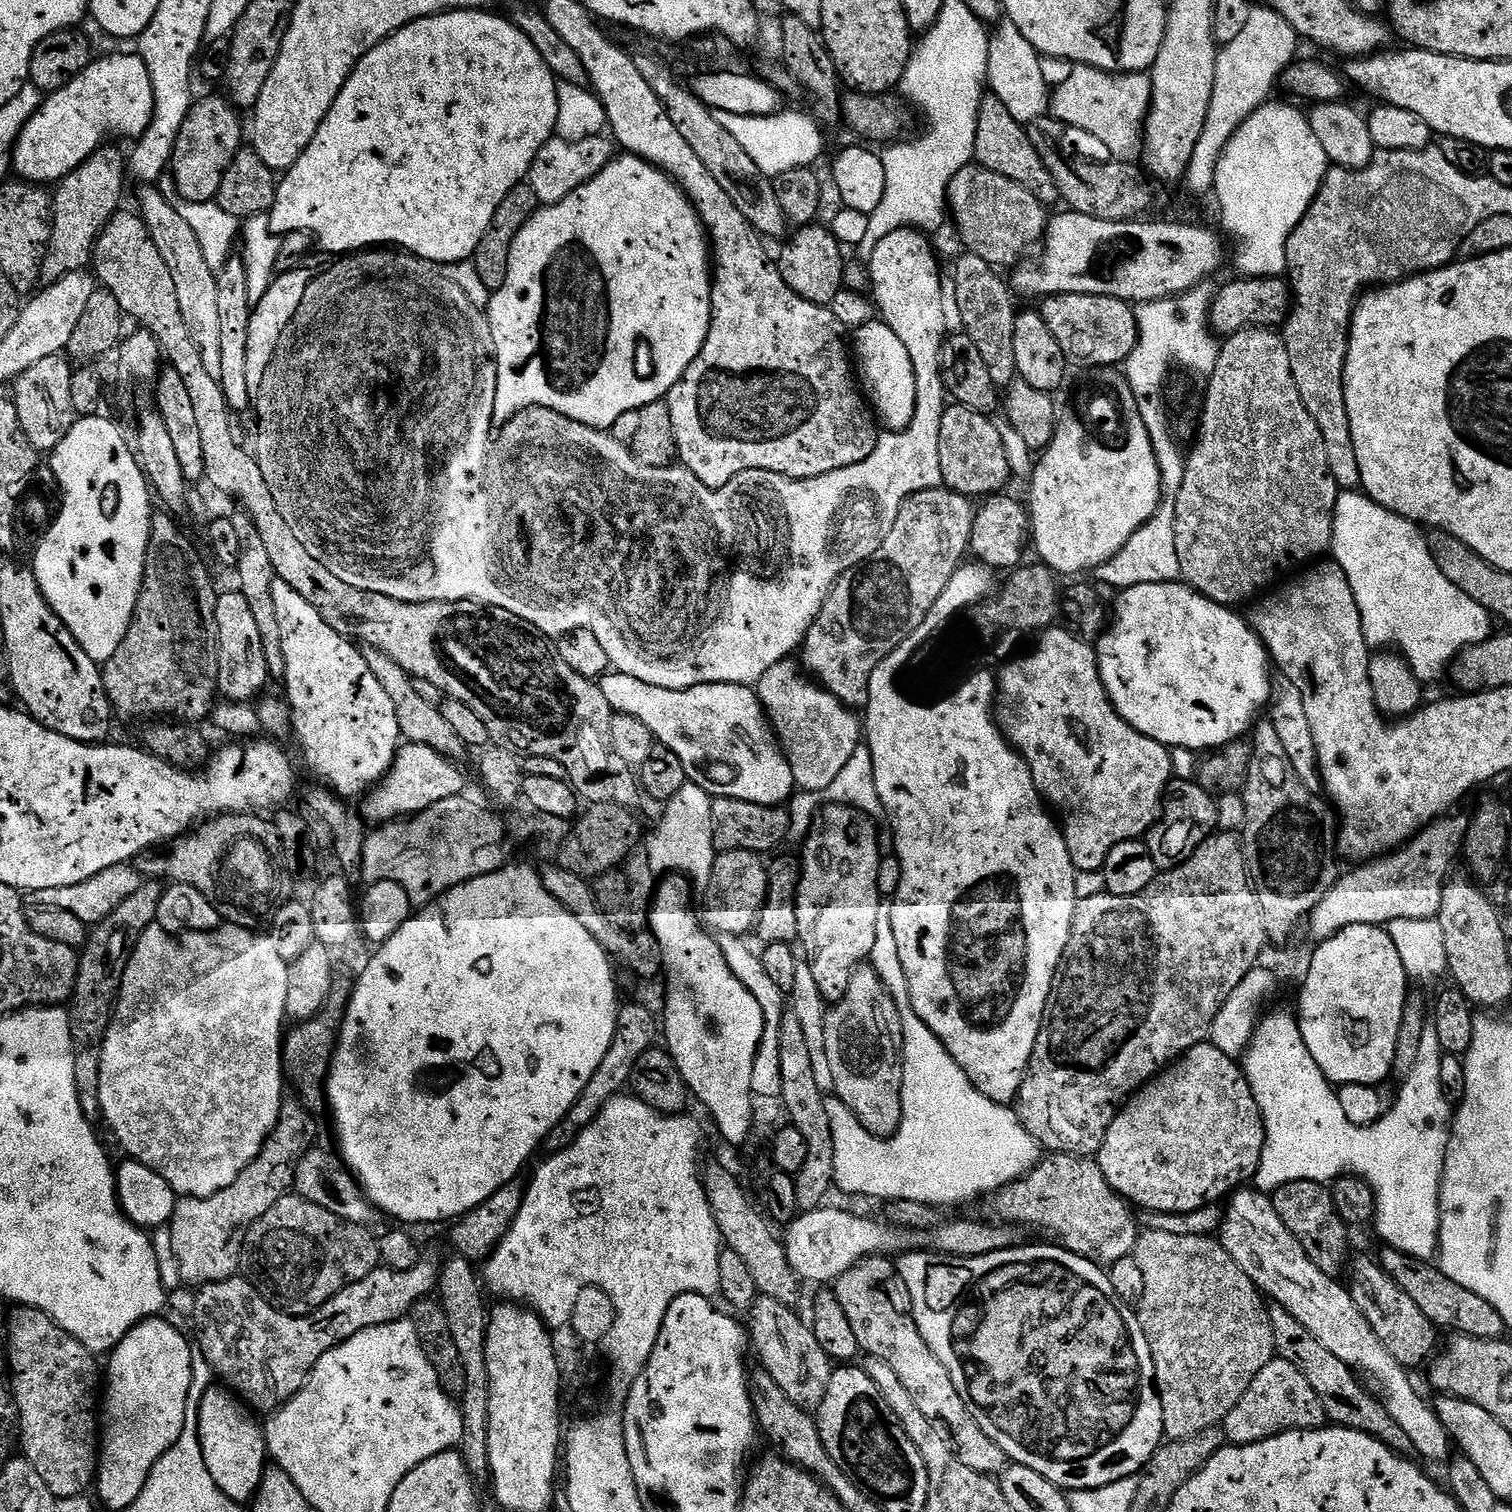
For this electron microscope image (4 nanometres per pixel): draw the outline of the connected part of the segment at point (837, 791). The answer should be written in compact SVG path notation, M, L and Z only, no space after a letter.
M861 744L856 747L853 757L848 759L841 773L830 782L830 786L825 791L801 792L797 791L791 798L788 804L788 817L790 825L787 826L787 845L801 845L808 836L808 831L812 827L817 813L824 807L825 804L840 804L848 805L851 808L857 809L859 812L866 813L878 824L882 824L889 819L888 812L885 806L882 805L881 798L878 797L878 790L874 781L874 766L873 756L866 744Z

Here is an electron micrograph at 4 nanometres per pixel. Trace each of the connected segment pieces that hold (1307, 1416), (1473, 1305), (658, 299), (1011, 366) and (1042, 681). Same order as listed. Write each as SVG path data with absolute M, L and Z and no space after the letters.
M1273 1358L1269 1364L1262 1366L1262 1370L1258 1370L1246 1394L1238 1398L1238 1406L1226 1414L1222 1427L1225 1441L1235 1446L1262 1442L1293 1428L1322 1428L1325 1424L1324 1407L1318 1394L1314 1394L1314 1386L1306 1382L1306 1374L1290 1362Z
M1384 1246L1381 1249L1380 1256L1378 1255L1380 1269L1390 1274L1390 1278L1394 1278L1394 1282L1398 1282L1406 1294L1410 1294L1414 1306L1418 1306L1418 1310L1422 1310L1422 1314L1426 1314L1426 1318L1430 1318L1437 1329L1444 1331L1445 1328L1448 1334L1473 1336L1483 1340L1498 1340L1505 1335L1506 1325L1502 1314L1498 1314L1498 1310L1494 1310L1486 1298L1478 1298L1474 1290L1466 1290L1466 1286L1450 1282L1450 1278L1446 1278L1446 1274L1442 1274L1435 1263L1407 1256L1397 1248Z
M627 154L617 155L610 161L602 171L598 173L592 180L587 180L582 186L578 186L578 190L571 192L566 198L562 198L562 202L557 204L549 204L541 207L533 212L527 222L522 226L522 230L514 238L512 249L510 250L510 262L508 263L508 273L506 274L506 282L494 293L491 293L490 299L487 301L492 311L488 313L488 318L492 326L494 334L494 346L496 347L496 368L500 371L500 404L496 404L496 408L500 408L500 416L508 416L508 411L515 406L525 404L527 402L535 402L548 410L554 410L558 414L565 415L566 418L573 419L574 422L584 423L592 428L603 430L611 430L614 422L618 422L618 418L622 418L622 414L627 412L636 412L642 406L646 406L655 400L665 399L668 391L675 386L682 378L682 374L686 374L686 370L690 366L690 362L694 362L694 358L698 358L698 354L702 350L702 346L706 342L706 334L710 330L710 322L712 321L712 277L710 275L710 244L706 239L706 229L700 222L700 217L696 214L696 209L689 202L684 191L676 185L676 181L661 170L655 168L654 165L648 164L644 160L639 160L637 156L629 156Z
M969 252L957 260L954 268L952 283L955 286L957 295L958 310L961 311L963 333L974 342L974 346L981 351L982 362L985 363L990 373L990 380L994 382L997 389L1004 390L1017 379L1017 362L1014 351L1014 322L1016 321L1017 307L1014 306L1013 295L1009 285L996 274L997 269L990 265L984 258L978 257Z
M1064 626L1043 629L1036 641L1038 641L1036 649L1029 656L1021 655L1019 658L1008 660L1009 670L1004 673L1004 680L1001 682L994 697L994 719L997 726L1000 727L1000 733L1004 735L1004 739L1028 763L1028 769L1034 778L1036 788L1040 791L1041 797L1058 813L1058 820L1062 825L1064 841L1066 842L1066 850L1070 850L1070 858L1074 862L1077 873L1099 872L1103 869L1106 862L1106 854L1110 854L1110 850L1114 850L1114 846L1118 846L1118 842L1139 840L1147 837L1149 830L1156 825L1156 821L1160 818L1160 813L1164 811L1168 785L1174 779L1172 774L1172 753L1165 745L1158 743L1154 738L1146 738L1146 734L1134 730L1134 726L1127 724L1116 713L1116 708L1108 700L1104 683L1100 677L1095 647L1089 641L1080 639Z

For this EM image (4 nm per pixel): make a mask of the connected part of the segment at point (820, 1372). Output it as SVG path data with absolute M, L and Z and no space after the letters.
M757 1295L751 1308L746 1313L746 1331L750 1337L751 1347L754 1349L754 1356L758 1359L759 1367L766 1369L770 1378L778 1382L778 1387L794 1402L794 1406L805 1410L815 1410L820 1407L822 1398L826 1398L826 1386L830 1382L834 1371L833 1361L828 1359L827 1354L818 1346L818 1338L814 1338L811 1327L804 1324L795 1316L793 1309L787 1304L774 1302L774 1298Z

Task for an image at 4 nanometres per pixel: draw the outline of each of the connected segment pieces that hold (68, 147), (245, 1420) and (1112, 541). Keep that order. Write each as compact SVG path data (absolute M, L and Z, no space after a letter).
M139 54L132 56L104 56L93 59L62 90L51 93L41 103L39 110L26 122L16 145L12 147L10 161L17 177L29 184L52 186L70 175L90 154L94 154L105 143L108 135L116 136L121 132L124 136L139 138L150 126L154 114L154 86L150 82L150 70L146 70L146 62Z
M216 1384L204 1392L199 1404L199 1438L203 1461L215 1485L235 1504L249 1503L255 1497L268 1469L267 1440L263 1425L256 1419L257 1415L229 1389Z
M1125 380L1120 390L1124 400L1128 400L1128 412L1132 412L1132 440L1128 440L1128 448L1124 452L1104 452L1104 448L1096 448L1096 452L1088 452L1088 456L1084 456L1084 452L1072 452L1076 444L1092 444L1092 440L1084 436L1086 428L1076 415L1061 415L1056 423L1055 436L1048 449L1039 455L1032 474L1028 501L1032 546L1036 548L1041 563L1060 576L1086 570L1092 572L1104 565L1157 512L1164 498L1157 456L1146 424L1138 414L1133 391Z

